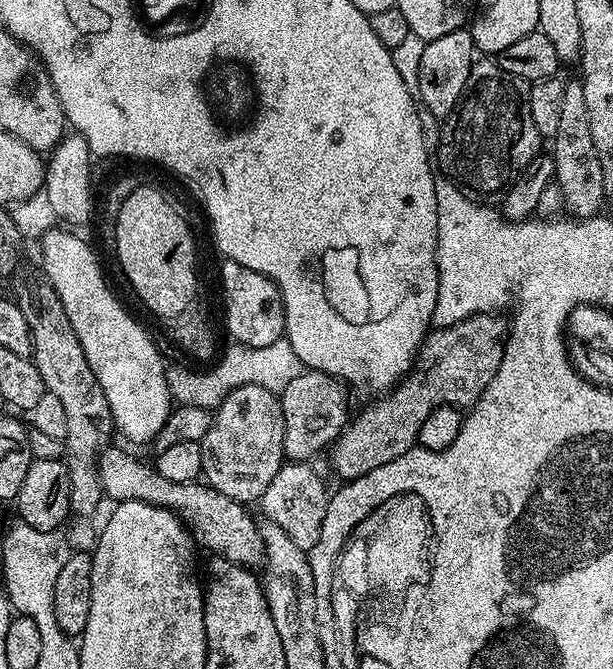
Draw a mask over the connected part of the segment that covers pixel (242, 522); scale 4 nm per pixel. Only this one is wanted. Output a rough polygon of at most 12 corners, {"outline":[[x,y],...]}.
{"outline":[[115,446],[98,478],[109,501],[176,513],[219,559],[265,563],[251,511],[207,483],[170,482]]}

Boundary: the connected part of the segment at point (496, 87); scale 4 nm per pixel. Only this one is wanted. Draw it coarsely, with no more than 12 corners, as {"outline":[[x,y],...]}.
{"outline":[[473,63],[434,156],[466,198],[499,197],[542,137],[525,85]]}

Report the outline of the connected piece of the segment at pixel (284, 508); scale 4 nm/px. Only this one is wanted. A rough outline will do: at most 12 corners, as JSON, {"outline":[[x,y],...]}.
{"outline":[[285,462],[258,508],[311,553],[330,495],[308,462]]}

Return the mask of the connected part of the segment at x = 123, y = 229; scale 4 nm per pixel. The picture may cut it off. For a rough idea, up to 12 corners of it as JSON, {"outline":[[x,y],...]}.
{"outline":[[156,188],[115,221],[136,296],[175,318],[196,296],[196,240]]}

